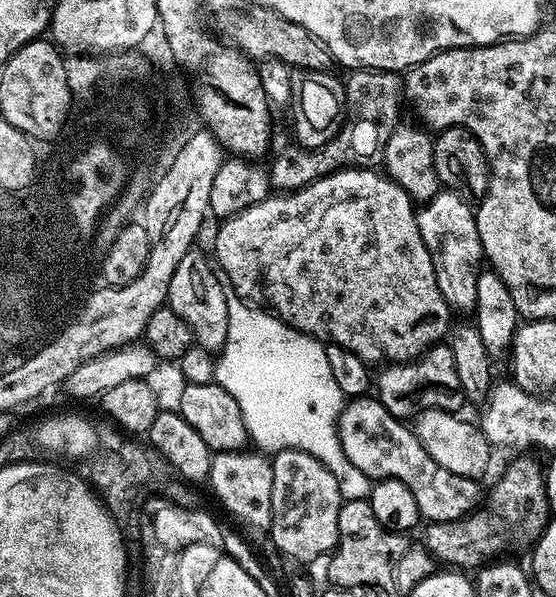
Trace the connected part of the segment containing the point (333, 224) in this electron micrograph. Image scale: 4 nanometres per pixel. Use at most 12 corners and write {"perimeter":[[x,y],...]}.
{"perimeter":[[333,171],[219,224],[239,298],[375,364],[450,330],[411,197]]}

